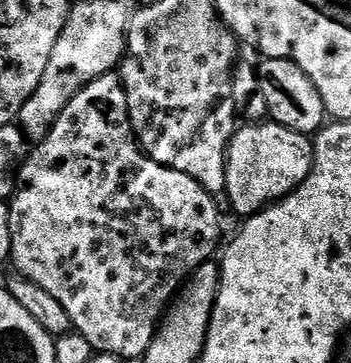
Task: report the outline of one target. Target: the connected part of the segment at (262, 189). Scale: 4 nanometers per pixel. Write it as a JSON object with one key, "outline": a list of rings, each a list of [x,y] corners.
{"outline":[[[274,123],[244,124],[236,128],[227,148],[226,200],[231,200],[231,205],[240,213],[240,218],[251,217],[254,213],[260,213],[262,209],[266,209],[267,206],[274,205],[282,197],[288,197],[311,174],[314,162],[315,146],[308,134],[289,131],[289,127],[281,127]]]}

